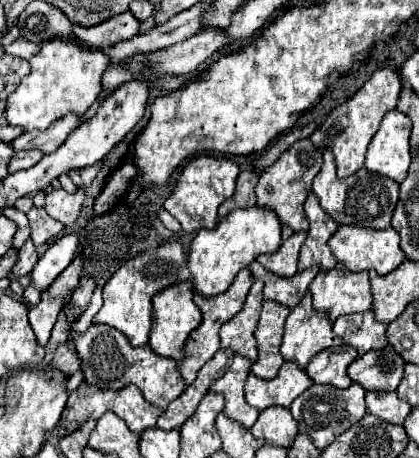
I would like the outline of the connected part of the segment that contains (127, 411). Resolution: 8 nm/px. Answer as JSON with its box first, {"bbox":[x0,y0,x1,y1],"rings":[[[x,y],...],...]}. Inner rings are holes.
{"bbox":[55,384,163,438],"rings":[[[81,384],[81,386],[69,396],[69,400],[67,400],[67,404],[65,404],[65,410],[63,410],[63,416],[61,416],[61,422],[59,422],[57,430],[55,430],[55,434],[57,434],[59,438],[63,438],[63,436],[71,434],[73,430],[77,430],[87,418],[95,418],[95,420],[97,420],[101,414],[107,411],[112,411],[117,414],[119,418],[123,418],[123,420],[127,422],[129,430],[135,432],[135,434],[141,434],[141,432],[147,430],[147,428],[155,428],[157,418],[163,414],[163,410],[157,408],[157,406],[153,406],[153,404],[149,404],[149,402],[139,394],[139,388],[135,388],[135,386],[125,386],[125,388],[121,388],[119,392],[113,392],[113,390],[99,390],[99,388],[95,388],[95,386]]]}

